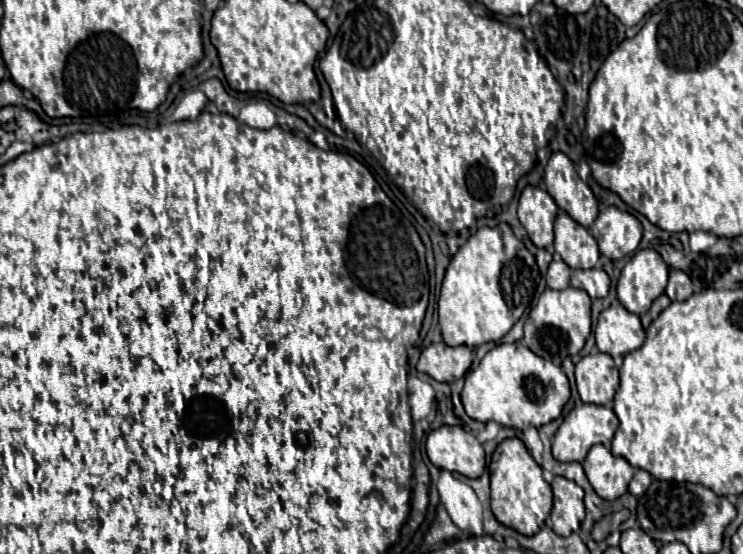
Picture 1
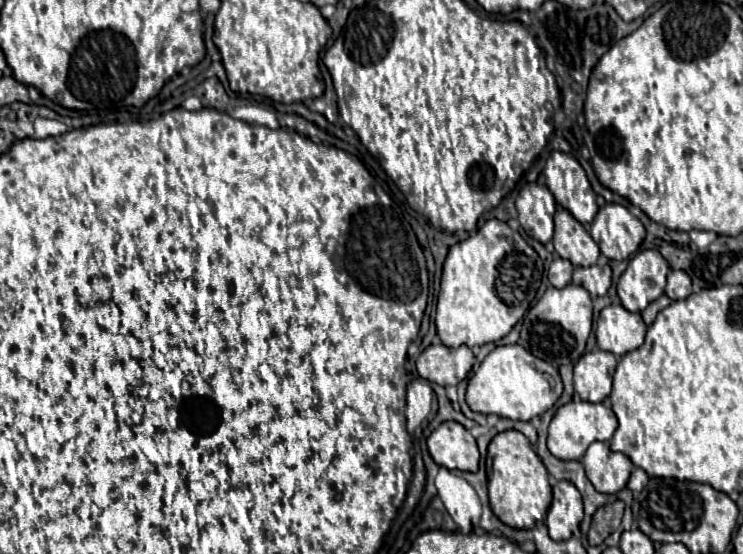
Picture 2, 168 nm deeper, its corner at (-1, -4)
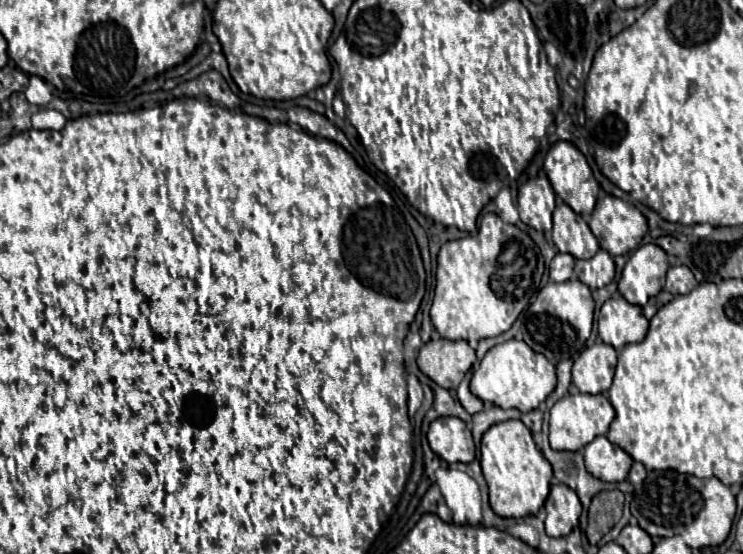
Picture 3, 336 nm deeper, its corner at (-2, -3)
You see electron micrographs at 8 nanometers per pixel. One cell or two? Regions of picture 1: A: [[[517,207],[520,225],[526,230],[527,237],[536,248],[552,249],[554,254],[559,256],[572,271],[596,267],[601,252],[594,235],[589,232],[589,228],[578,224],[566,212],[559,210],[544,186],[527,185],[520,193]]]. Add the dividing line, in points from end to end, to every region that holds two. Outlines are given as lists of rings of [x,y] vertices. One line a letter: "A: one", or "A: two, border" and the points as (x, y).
A: two, border (559, 210), (553, 221), (554, 239), (552, 248)

